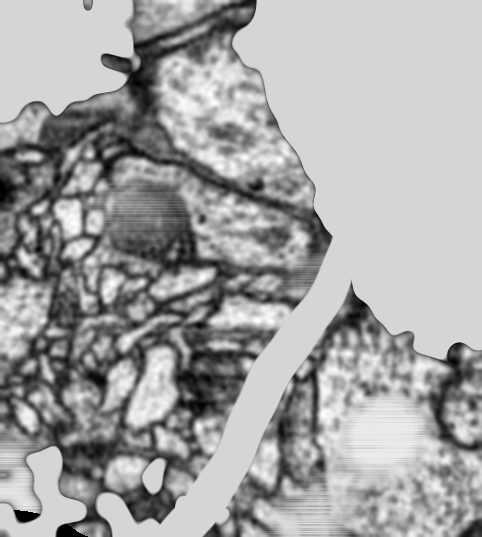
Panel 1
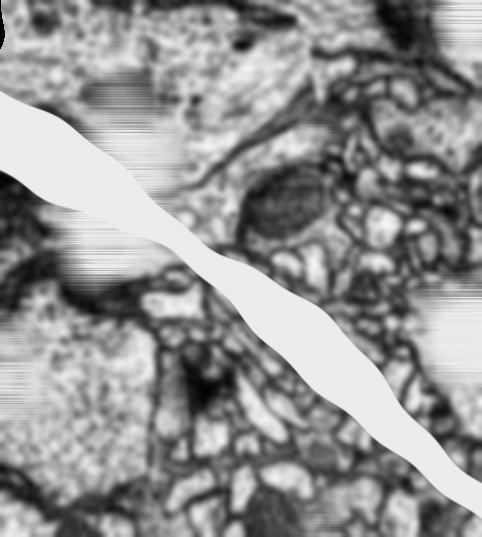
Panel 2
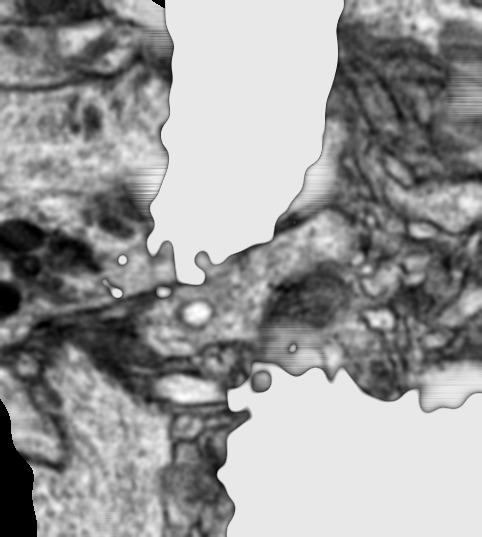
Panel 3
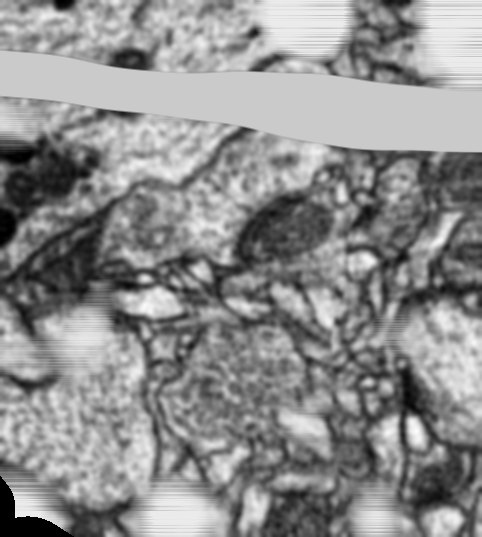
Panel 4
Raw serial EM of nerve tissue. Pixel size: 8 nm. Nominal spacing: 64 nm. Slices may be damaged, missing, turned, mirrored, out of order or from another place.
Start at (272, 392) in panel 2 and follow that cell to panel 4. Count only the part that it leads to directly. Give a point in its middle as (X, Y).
(318, 400)

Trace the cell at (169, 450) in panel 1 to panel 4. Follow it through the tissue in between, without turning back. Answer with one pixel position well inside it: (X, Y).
(274, 455)

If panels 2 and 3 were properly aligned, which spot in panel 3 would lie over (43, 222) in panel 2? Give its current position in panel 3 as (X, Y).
(66, 282)

